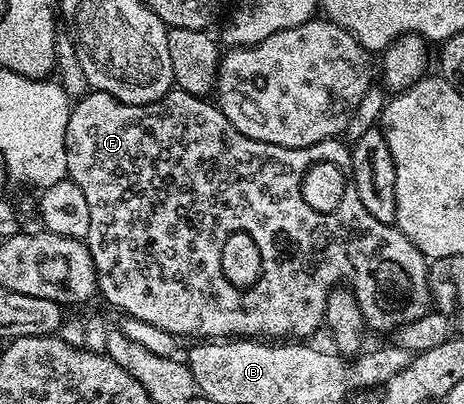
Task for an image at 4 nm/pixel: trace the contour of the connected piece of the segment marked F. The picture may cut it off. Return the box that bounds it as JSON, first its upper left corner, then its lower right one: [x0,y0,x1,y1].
[67,90,432,340]

